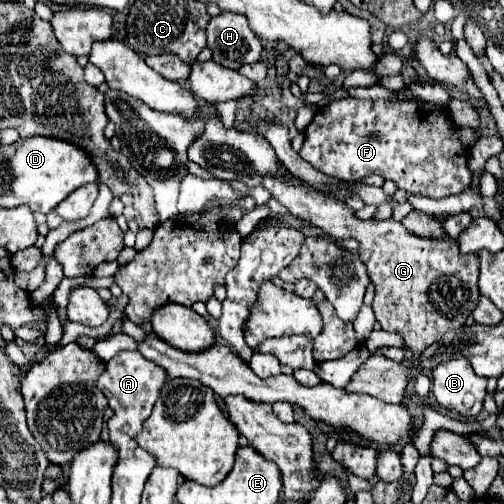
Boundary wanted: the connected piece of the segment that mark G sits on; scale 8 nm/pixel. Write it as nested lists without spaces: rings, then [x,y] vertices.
[[[264,177],[262,185],[294,217],[326,231],[326,235],[336,241],[354,237],[360,243],[358,255],[366,265],[370,281],[376,285],[372,301],[376,321],[384,331],[400,333],[404,347],[414,355],[440,341],[446,331],[462,327],[472,315],[472,309],[476,309],[476,301],[480,299],[478,257],[460,255],[454,239],[422,239],[408,233],[408,229],[394,219],[358,221],[352,209],[344,207],[340,201],[304,187],[286,187],[274,177]]]

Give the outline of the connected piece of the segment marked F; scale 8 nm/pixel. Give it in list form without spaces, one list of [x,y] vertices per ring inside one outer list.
[[[338,99],[320,107],[312,119],[312,123],[304,131],[306,139],[300,151],[300,157],[314,165],[328,177],[340,181],[360,181],[362,177],[376,173],[384,179],[396,183],[398,189],[408,193],[420,193],[430,199],[444,199],[448,195],[462,193],[472,183],[472,171],[468,169],[470,151],[460,143],[458,127],[450,119],[448,107],[438,107],[420,99]]]

